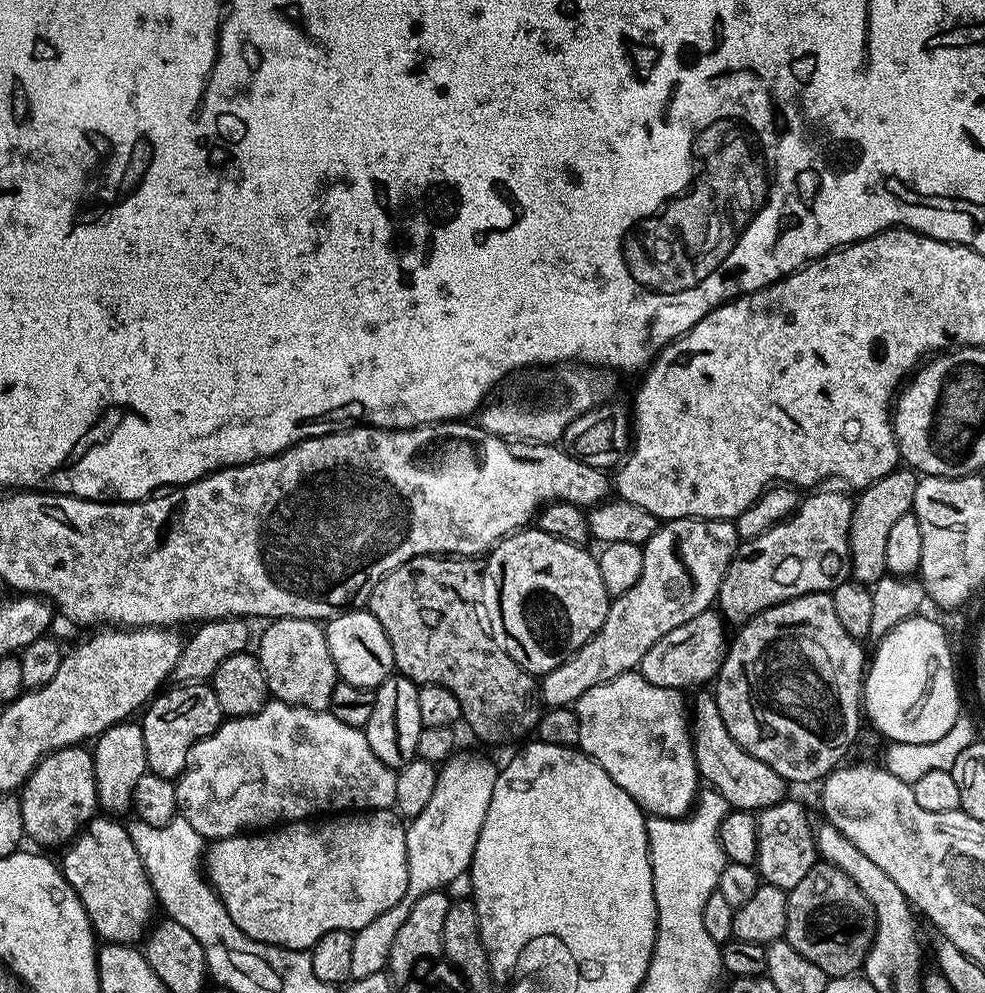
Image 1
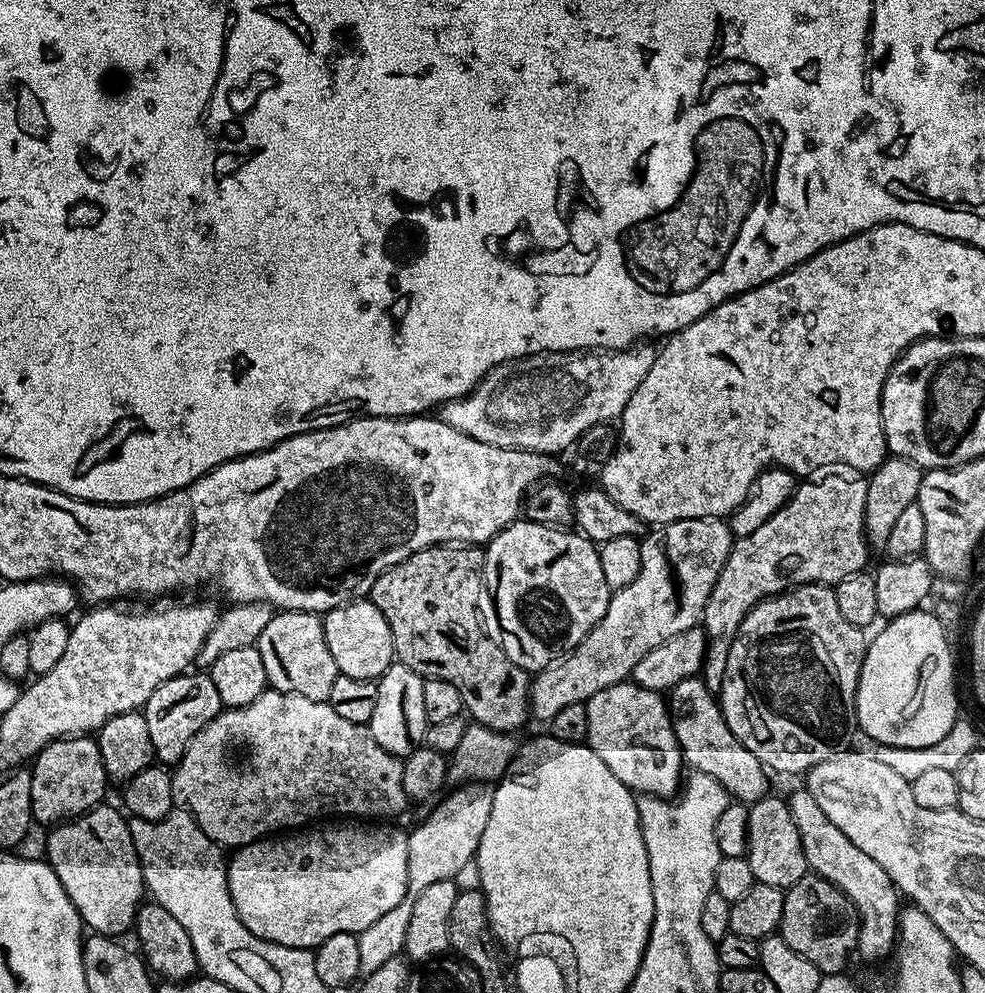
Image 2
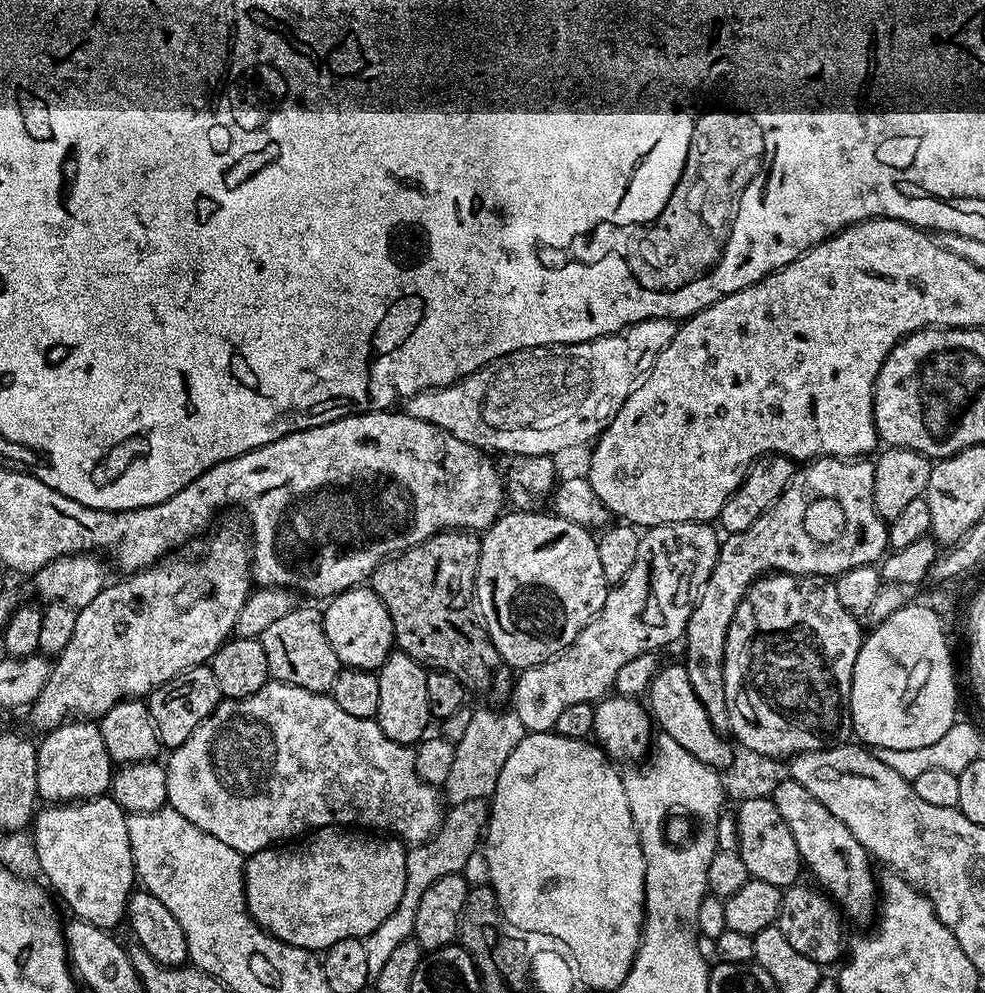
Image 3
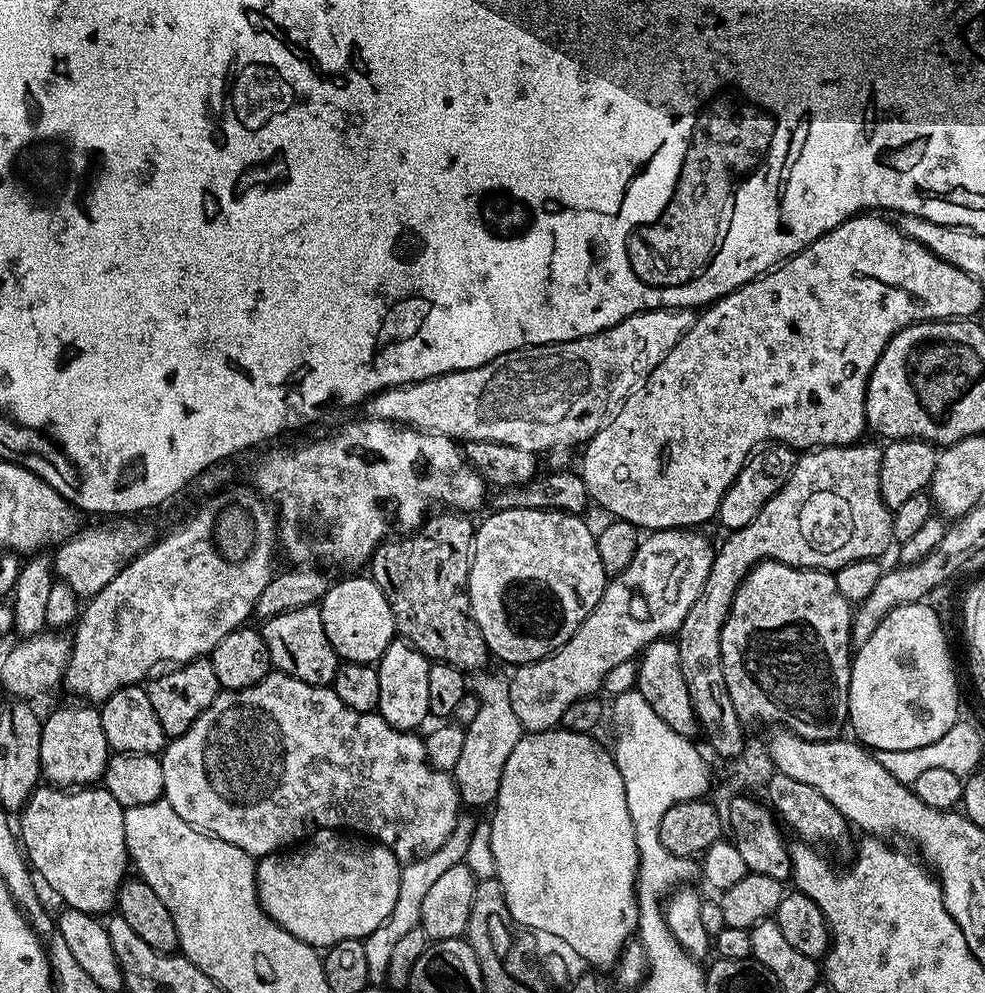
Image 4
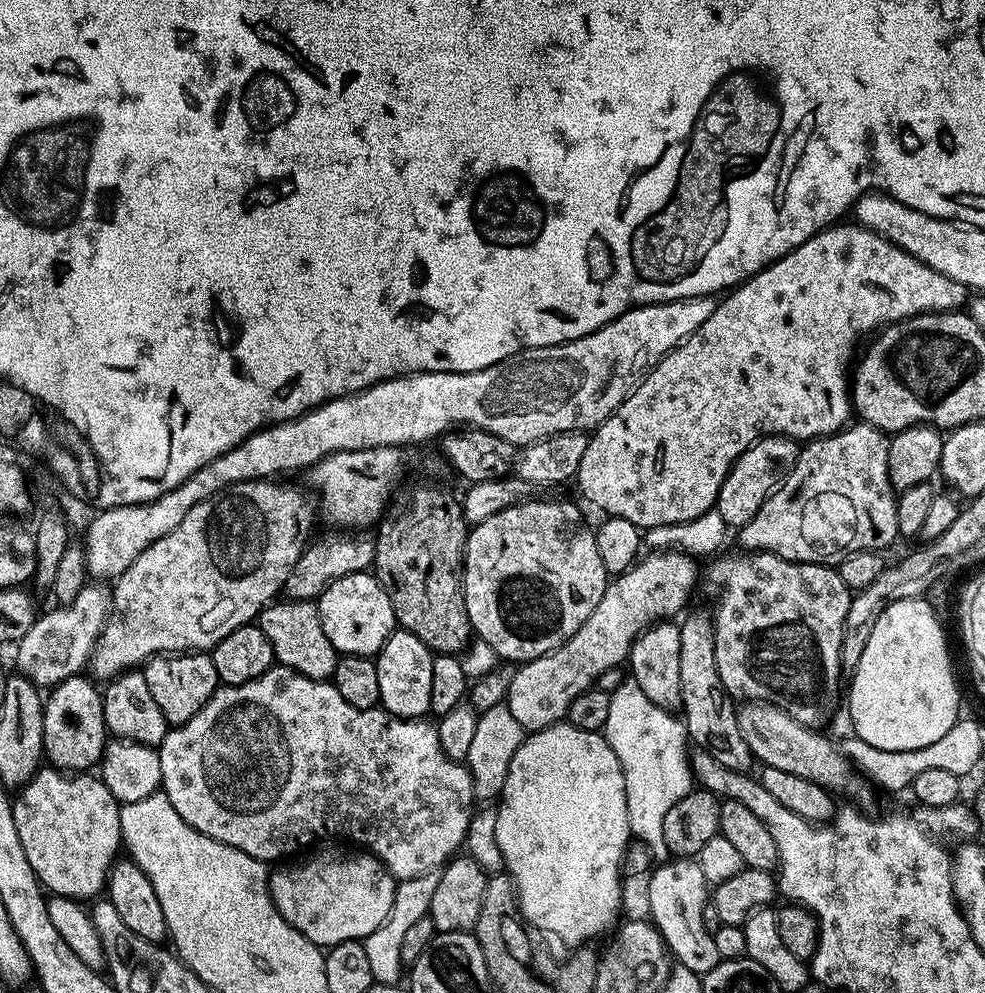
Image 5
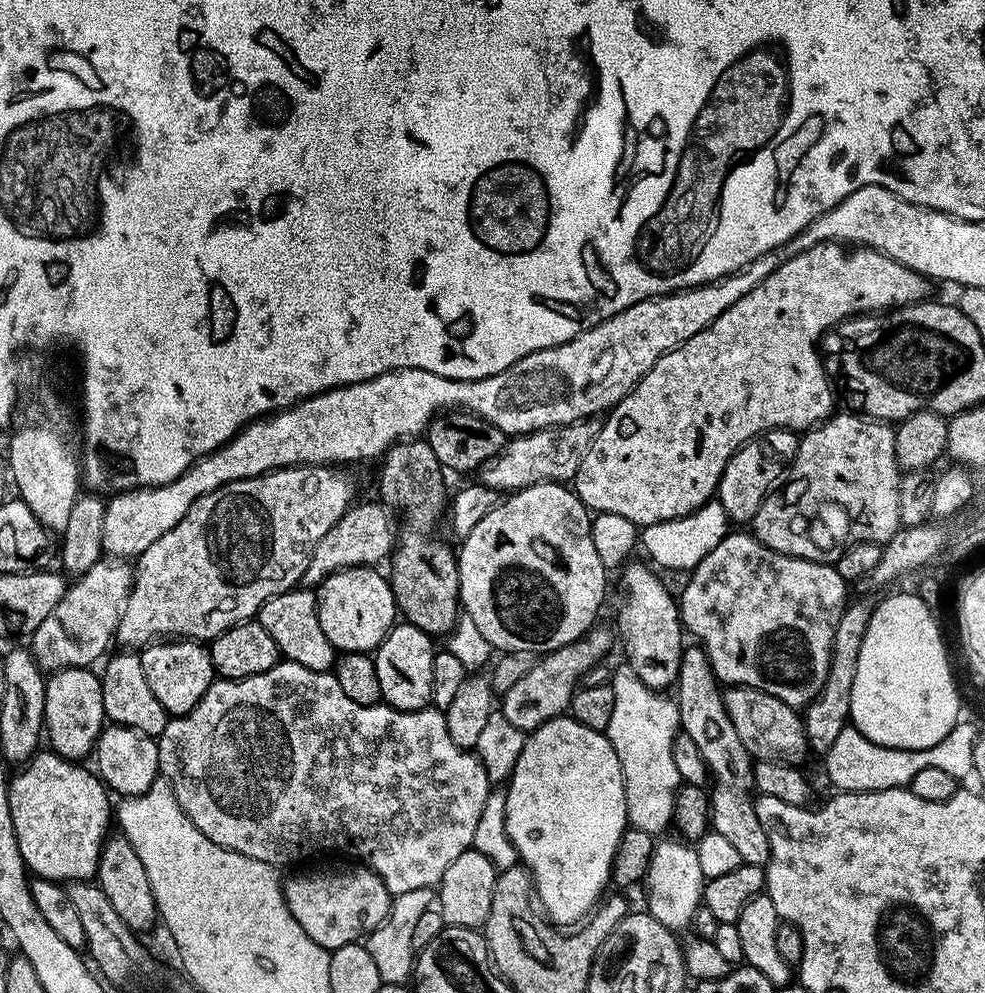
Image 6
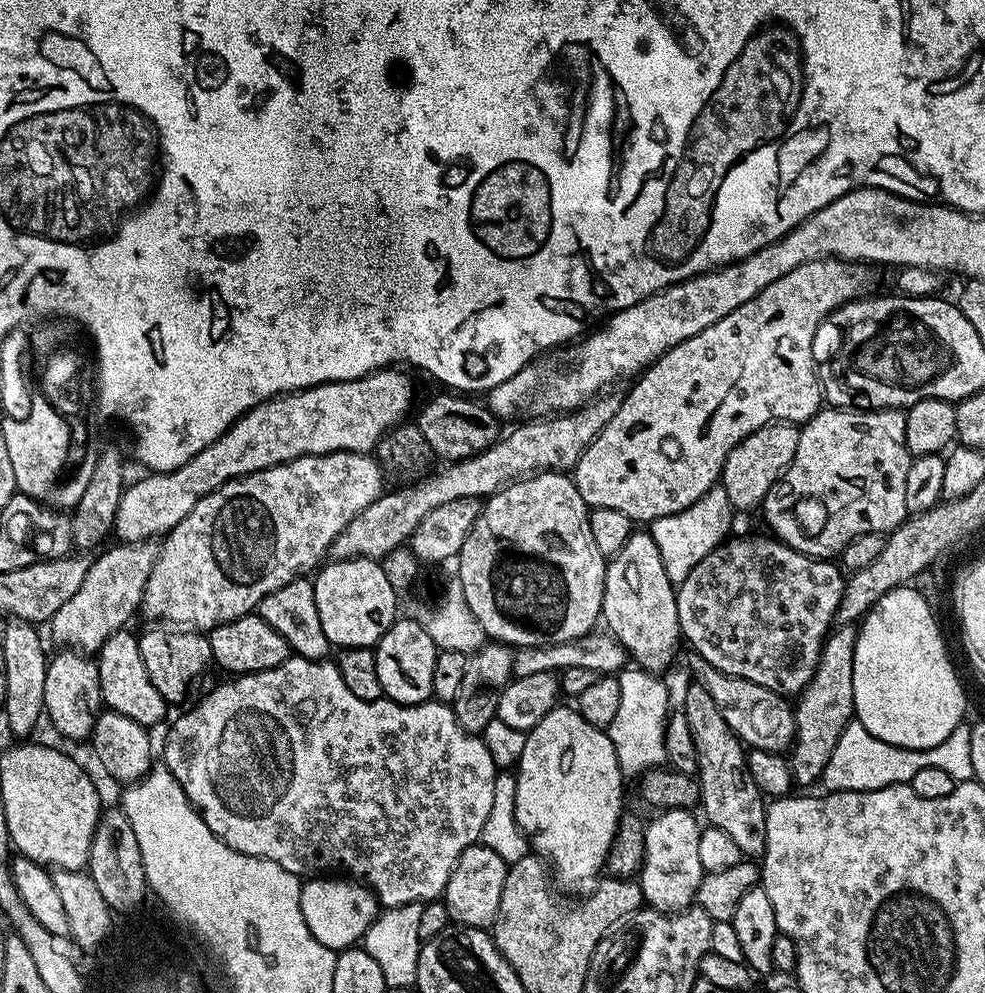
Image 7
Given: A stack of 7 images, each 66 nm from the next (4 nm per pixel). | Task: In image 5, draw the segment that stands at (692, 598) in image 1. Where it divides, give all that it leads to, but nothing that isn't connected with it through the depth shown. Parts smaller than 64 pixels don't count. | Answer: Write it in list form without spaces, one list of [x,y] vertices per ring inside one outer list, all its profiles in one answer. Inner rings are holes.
[[[652,550],[647,554],[648,557],[645,555],[637,559],[632,567],[621,572],[609,583],[608,588],[602,594],[602,602],[594,606],[590,618],[586,618],[586,622],[578,626],[578,630],[565,644],[538,658],[521,663],[516,668],[514,678],[508,687],[506,703],[515,721],[520,723],[524,730],[537,732],[548,728],[551,724],[561,723],[568,715],[570,702],[574,702],[578,694],[593,687],[599,676],[606,673],[606,670],[610,670],[611,667],[621,667],[627,661],[632,644],[645,628],[657,618],[679,617],[689,607],[687,606],[688,599],[691,598],[692,591],[696,588],[697,561],[687,552],[675,550]]]

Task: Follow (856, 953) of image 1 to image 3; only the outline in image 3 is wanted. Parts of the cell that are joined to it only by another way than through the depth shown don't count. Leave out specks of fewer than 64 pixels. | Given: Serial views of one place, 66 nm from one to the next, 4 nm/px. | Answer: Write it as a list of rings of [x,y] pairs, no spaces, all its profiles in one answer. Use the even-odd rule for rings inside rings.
[[[797,882],[791,888],[783,889],[778,926],[782,934],[786,934],[790,946],[798,950],[798,954],[806,954],[806,958],[821,966],[832,963],[835,965],[846,948],[845,917],[841,909],[819,887],[813,887],[807,888],[804,882]]]

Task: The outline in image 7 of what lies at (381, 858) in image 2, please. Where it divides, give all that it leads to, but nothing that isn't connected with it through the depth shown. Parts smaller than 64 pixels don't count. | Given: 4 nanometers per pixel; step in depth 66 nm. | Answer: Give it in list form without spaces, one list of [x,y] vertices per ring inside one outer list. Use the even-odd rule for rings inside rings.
[[[308,878],[300,885],[300,905],[306,926],[322,946],[343,950],[359,945],[378,915],[375,892],[351,878]]]

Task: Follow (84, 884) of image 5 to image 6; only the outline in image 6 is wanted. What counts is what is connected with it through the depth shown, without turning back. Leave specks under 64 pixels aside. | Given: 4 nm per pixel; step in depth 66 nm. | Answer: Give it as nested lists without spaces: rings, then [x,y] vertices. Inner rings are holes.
[[[51,750],[37,751],[36,755],[19,769],[17,776],[11,777],[8,786],[8,801],[10,802],[10,818],[14,822],[14,834],[18,842],[18,850],[24,859],[24,866],[28,869],[33,877],[41,880],[55,880],[57,882],[88,882],[93,879],[98,870],[98,862],[100,861],[100,852],[104,849],[104,842],[109,835],[108,820],[113,819],[114,808],[110,803],[108,805],[108,796],[110,797],[109,789],[105,788],[104,781],[100,779],[99,775],[91,767],[83,768],[85,765],[80,762],[73,762],[65,760],[62,756],[57,756]]]

